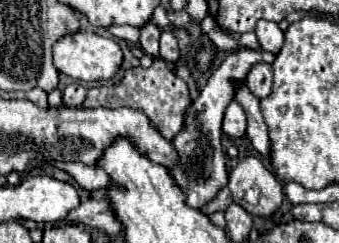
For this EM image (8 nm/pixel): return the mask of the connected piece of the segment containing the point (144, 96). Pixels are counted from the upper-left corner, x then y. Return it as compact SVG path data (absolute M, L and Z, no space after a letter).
M155 58L149 68L129 68L119 84L111 86L95 86L87 92L87 98L83 102L83 108L91 106L131 106L135 110L141 110L153 128L159 130L159 134L167 140L179 134L179 128L183 128L183 112L191 104L189 88L187 84L177 78L165 64L165 60Z

